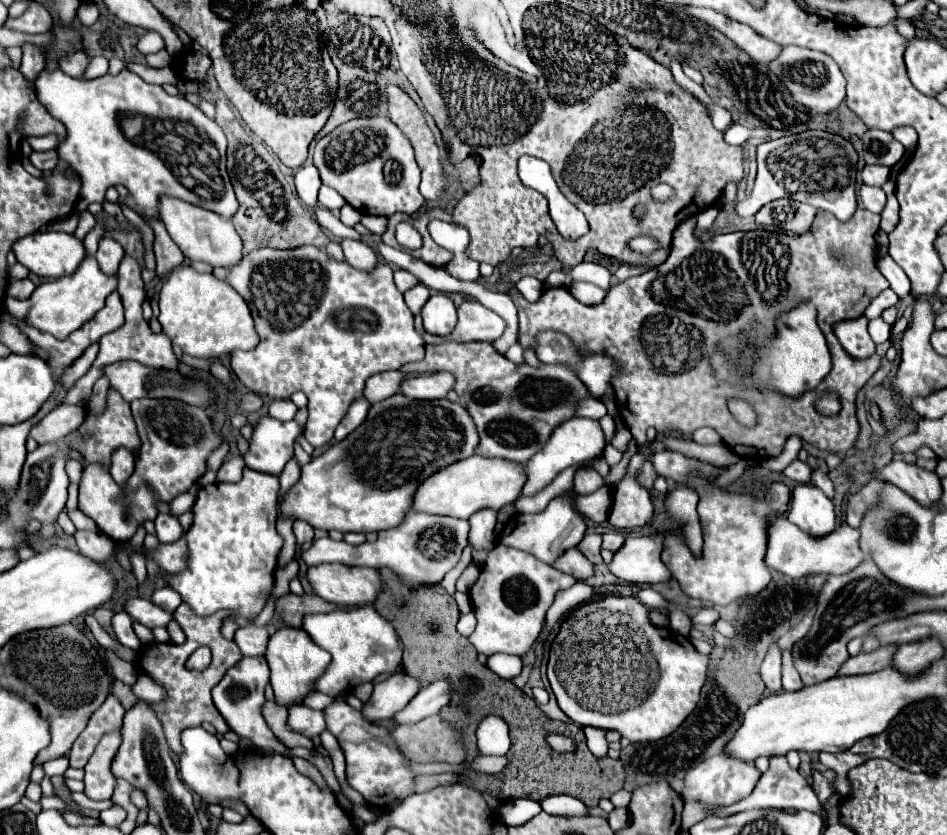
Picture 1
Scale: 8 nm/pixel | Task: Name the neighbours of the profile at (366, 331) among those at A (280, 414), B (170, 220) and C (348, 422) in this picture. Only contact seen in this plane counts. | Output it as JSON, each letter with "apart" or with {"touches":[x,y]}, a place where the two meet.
{"A":{"touches":[280,399]},"B":{"touches":[238,262]},"C":{"touches":[344,416]}}

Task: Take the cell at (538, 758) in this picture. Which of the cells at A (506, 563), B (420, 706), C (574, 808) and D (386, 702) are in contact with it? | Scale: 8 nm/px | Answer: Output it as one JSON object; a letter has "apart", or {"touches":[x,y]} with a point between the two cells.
{"A":{"touches":[471,645]},"B":{"touches":[450,690]},"C":{"touches":[568,795]},"D":{"touches":[414,677]}}

